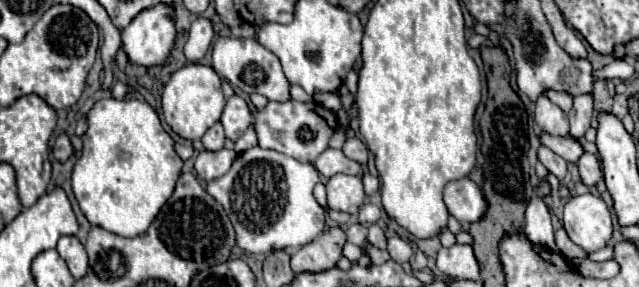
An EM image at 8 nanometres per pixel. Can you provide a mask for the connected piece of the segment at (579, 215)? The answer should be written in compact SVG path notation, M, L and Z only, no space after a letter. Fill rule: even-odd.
M592 193L572 197L564 207L564 229L586 253L604 249L612 237L612 217L606 203Z

